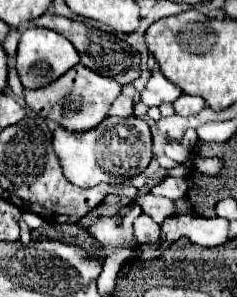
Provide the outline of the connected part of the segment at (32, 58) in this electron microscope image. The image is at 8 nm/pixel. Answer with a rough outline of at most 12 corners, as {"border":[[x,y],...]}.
{"border":[[48,28],[22,32],[16,70],[24,88],[48,86],[80,56]]}

